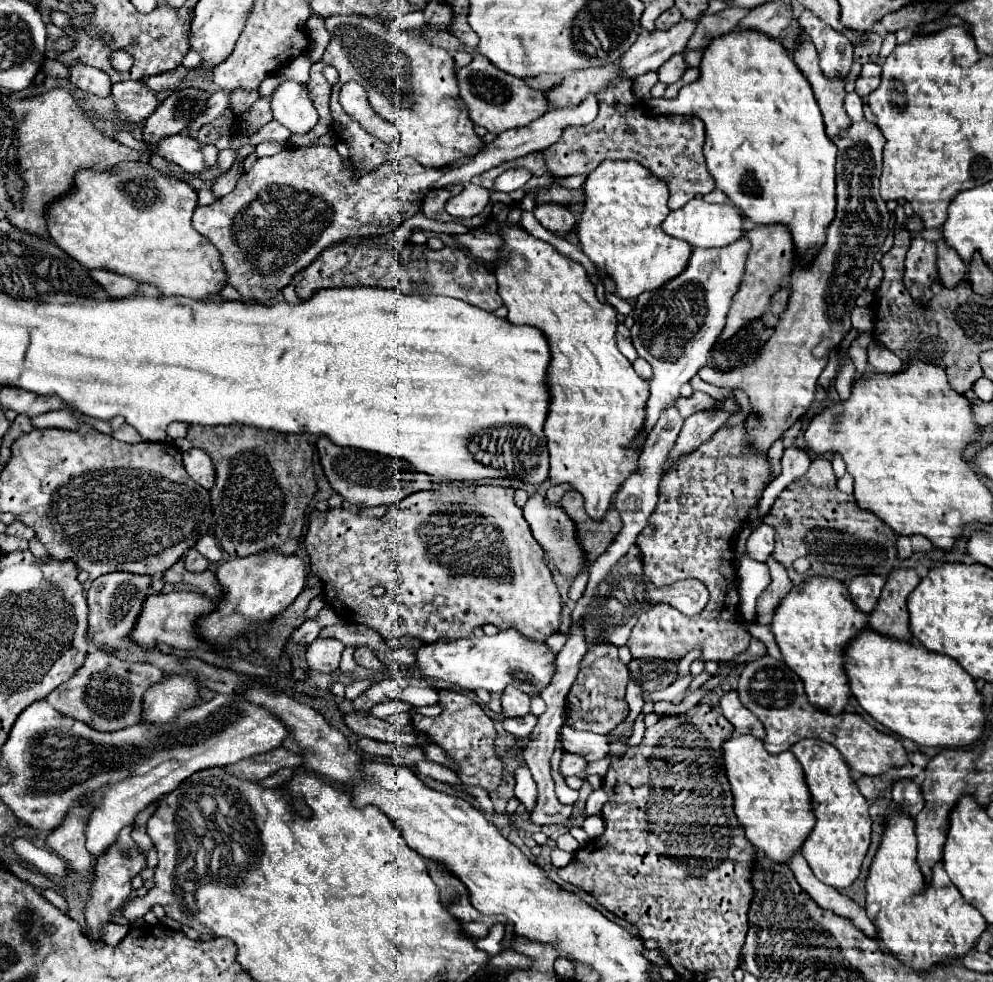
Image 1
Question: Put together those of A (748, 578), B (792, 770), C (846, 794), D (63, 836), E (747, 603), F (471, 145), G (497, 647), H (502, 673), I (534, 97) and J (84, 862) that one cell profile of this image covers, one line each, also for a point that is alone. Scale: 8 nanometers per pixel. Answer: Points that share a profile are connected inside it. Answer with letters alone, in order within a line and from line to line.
A E
B
C
D J
F
G H
I

